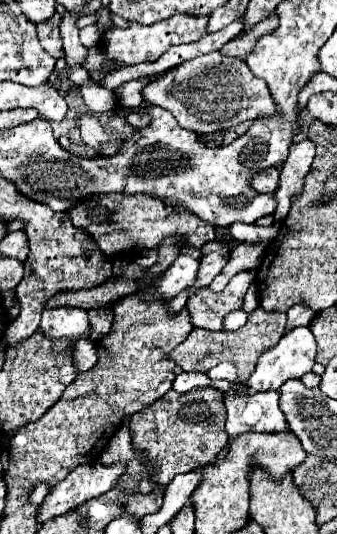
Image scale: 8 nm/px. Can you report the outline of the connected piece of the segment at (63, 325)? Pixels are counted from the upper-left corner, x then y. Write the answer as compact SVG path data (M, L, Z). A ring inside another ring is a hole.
M45 308L39 329L50 339L89 338L89 318L81 308Z

